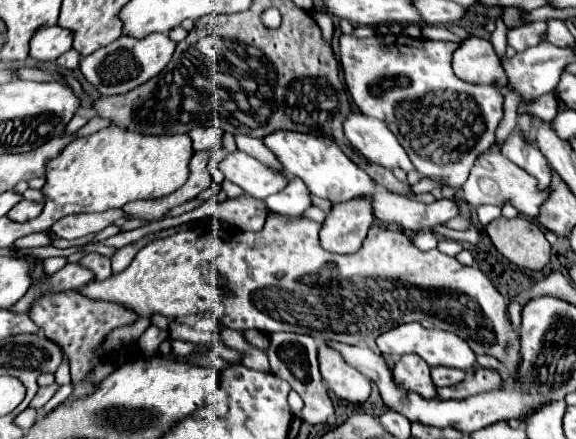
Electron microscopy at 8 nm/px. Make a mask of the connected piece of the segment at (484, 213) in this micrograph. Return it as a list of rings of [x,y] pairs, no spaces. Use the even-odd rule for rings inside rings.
[[[478,205],[476,215],[478,215],[478,221],[480,221],[482,225],[488,225],[490,221],[498,219],[502,213],[500,213],[500,209],[494,207],[494,205]]]

